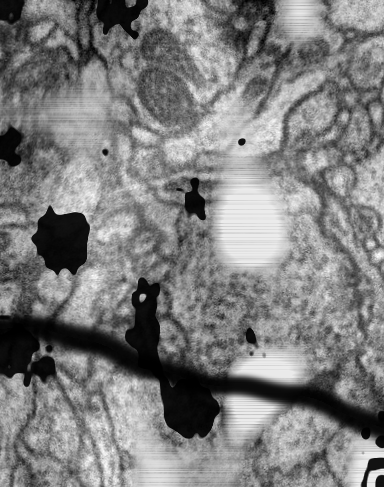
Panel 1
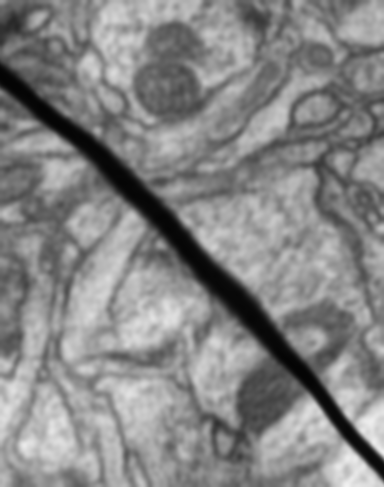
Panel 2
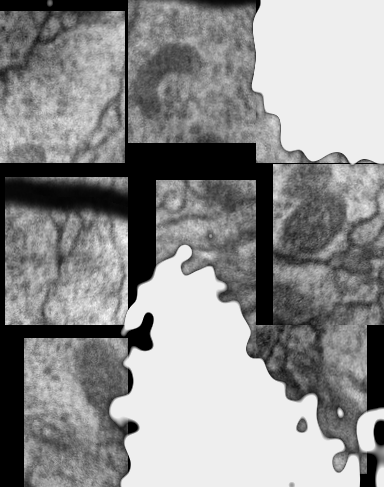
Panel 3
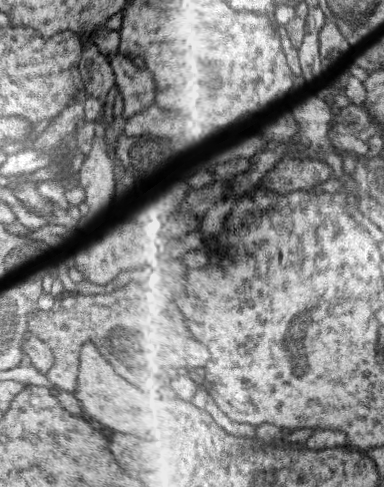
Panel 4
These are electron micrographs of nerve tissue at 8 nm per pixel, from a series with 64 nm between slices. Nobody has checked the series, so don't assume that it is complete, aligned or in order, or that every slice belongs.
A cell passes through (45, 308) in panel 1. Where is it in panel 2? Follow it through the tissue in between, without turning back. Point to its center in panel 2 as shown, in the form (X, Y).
(70, 255)

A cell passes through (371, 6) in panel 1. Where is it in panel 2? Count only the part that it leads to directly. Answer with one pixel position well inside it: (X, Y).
(357, 18)

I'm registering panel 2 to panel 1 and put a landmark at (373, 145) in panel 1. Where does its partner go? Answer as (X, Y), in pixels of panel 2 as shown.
(375, 134)

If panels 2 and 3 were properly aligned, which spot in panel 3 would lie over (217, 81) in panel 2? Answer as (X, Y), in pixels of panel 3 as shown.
(358, 372)

